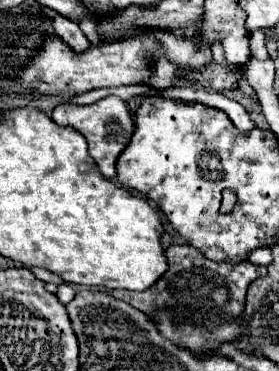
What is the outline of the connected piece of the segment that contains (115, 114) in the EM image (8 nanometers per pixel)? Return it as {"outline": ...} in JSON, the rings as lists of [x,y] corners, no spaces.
{"outline":[[[108,96],[96,104],[90,106],[72,106],[72,104],[58,104],[54,108],[52,120],[60,126],[70,126],[76,132],[80,132],[88,142],[88,152],[98,164],[98,170],[104,178],[116,176],[116,160],[122,154],[122,150],[128,146],[132,134],[134,134],[134,120],[128,112],[128,106],[124,100],[116,96]]]}

